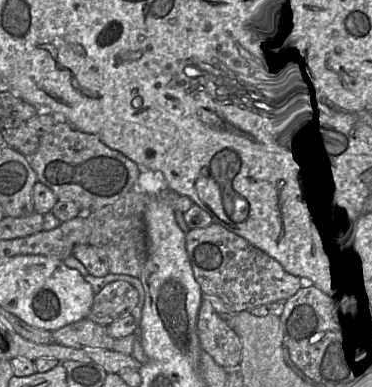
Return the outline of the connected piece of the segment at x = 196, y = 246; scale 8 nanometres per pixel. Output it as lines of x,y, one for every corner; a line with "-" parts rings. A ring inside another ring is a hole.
215,222
205,228
190,229
186,233
186,249
202,292
220,297
236,313
267,303
285,302
302,285
302,279
287,272
279,261

